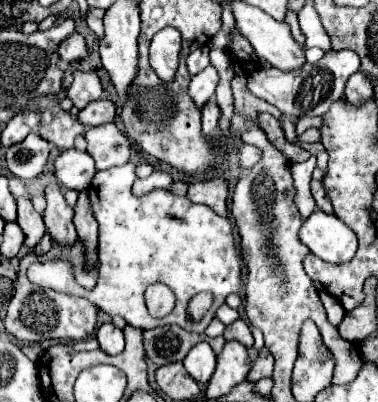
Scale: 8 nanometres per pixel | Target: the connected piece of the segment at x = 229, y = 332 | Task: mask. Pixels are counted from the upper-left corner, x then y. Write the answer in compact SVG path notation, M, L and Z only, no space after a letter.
M236 320L236 322L232 322L230 326L226 326L224 338L226 338L226 340L238 340L238 342L242 342L246 348L250 348L250 346L254 344L252 332L250 332L250 328L248 328L248 324L246 324L244 320Z

